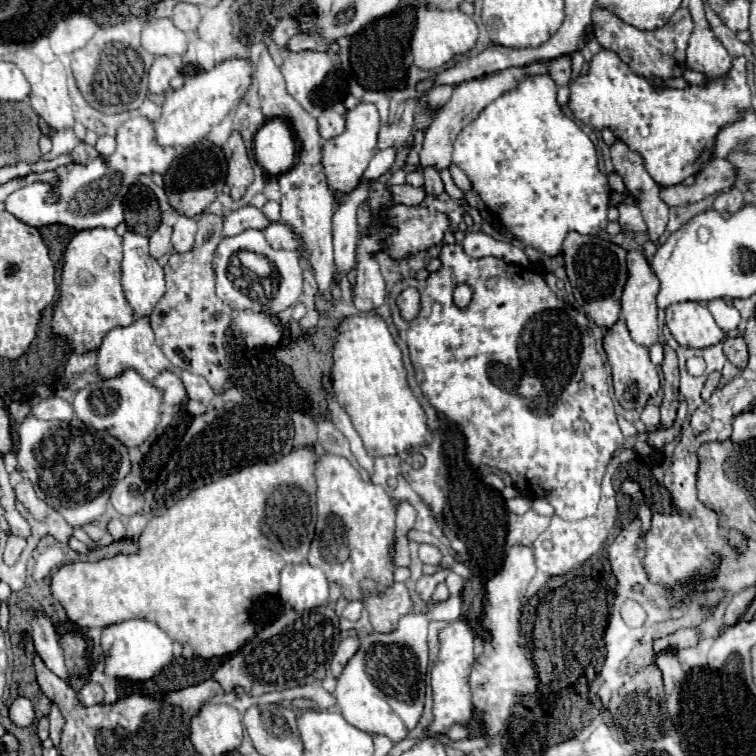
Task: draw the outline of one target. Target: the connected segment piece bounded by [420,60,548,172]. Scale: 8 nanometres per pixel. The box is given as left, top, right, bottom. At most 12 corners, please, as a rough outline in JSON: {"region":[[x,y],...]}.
{"region":[[546,60],[458,84],[424,132],[420,170],[452,164],[454,138]]}

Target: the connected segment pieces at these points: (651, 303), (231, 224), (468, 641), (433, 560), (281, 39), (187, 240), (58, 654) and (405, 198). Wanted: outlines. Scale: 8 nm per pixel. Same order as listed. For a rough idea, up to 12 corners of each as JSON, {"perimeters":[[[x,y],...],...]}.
{"perimeters":[[[640,250],[628,252],[622,318],[630,338],[660,342],[658,280]],[[244,206],[224,218],[222,236],[262,230],[270,220]],[[464,622],[438,632],[432,666],[432,732],[472,720],[472,634]],[[420,544],[420,560],[438,564],[442,552],[436,546]],[[292,16],[282,18],[272,30],[278,48],[296,32],[298,22]],[[180,214],[172,248],[188,252],[196,236],[196,220]],[[44,612],[32,616],[32,640],[44,664],[68,680],[60,638]],[[410,184],[390,186],[396,204],[418,206],[426,198],[424,188]]]}

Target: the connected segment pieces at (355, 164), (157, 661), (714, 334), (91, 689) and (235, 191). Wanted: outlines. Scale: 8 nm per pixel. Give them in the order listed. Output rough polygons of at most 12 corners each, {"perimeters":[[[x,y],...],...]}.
{"perimeters":[[[362,102],[326,140],[332,190],[350,194],[376,154],[380,118]],[[148,620],[106,626],[104,674],[150,680],[172,640]],[[700,302],[666,308],[684,348],[708,348],[724,332]],[[84,684],[78,692],[82,706],[100,704],[104,690],[100,684]],[[238,132],[222,150],[228,160],[226,184],[240,200],[252,184],[252,164]]]}

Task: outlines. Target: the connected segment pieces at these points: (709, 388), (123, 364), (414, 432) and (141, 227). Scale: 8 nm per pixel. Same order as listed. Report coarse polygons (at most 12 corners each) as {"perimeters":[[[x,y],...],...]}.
{"perimeters":[[[718,370],[708,374],[702,398],[708,400],[720,382]],[[148,320],[116,326],[98,348],[102,378],[172,370]],[[378,316],[334,344],[334,396],[372,458],[428,444],[402,352]],[[130,186],[124,198],[124,222],[142,236],[160,224],[154,192]]]}

